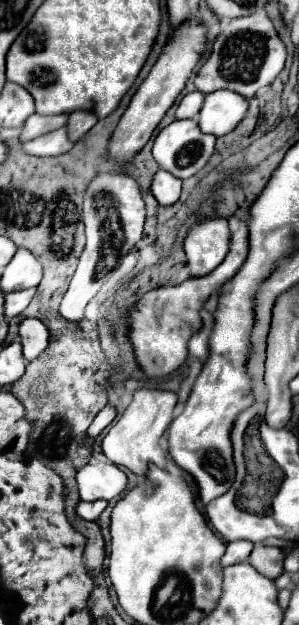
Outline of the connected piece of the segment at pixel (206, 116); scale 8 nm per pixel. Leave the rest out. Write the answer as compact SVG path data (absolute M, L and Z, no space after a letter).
M211 92L205 96L203 108L199 112L199 128L207 134L223 136L243 120L247 106L247 100L237 92Z

